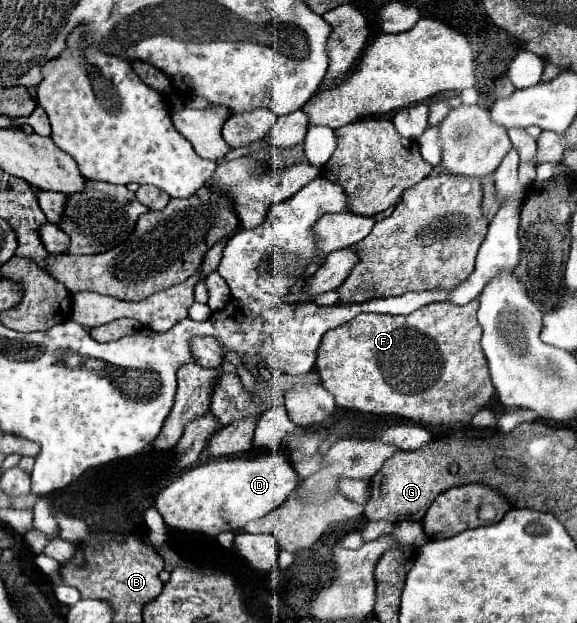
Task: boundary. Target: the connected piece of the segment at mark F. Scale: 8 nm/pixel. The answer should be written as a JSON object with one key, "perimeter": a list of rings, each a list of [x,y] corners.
{"perimeter":[[[471,301],[463,307],[453,303],[431,303],[405,317],[361,313],[323,337],[315,361],[321,385],[333,393],[335,403],[343,409],[357,409],[375,415],[399,415],[425,427],[469,425],[475,413],[479,413],[495,393],[487,359],[481,349],[477,309],[479,303]]]}

